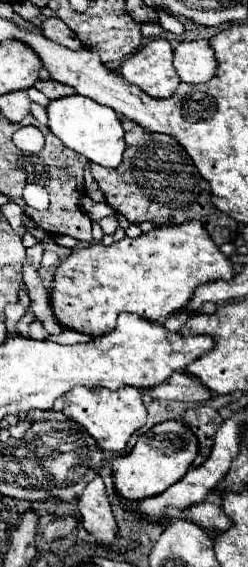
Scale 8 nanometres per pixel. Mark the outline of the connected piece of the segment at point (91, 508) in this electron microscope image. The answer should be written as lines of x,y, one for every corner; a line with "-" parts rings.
100,476
88,482
78,498
78,510
84,520
84,528
96,536
102,544
112,544
116,536
116,520
106,494
106,486

